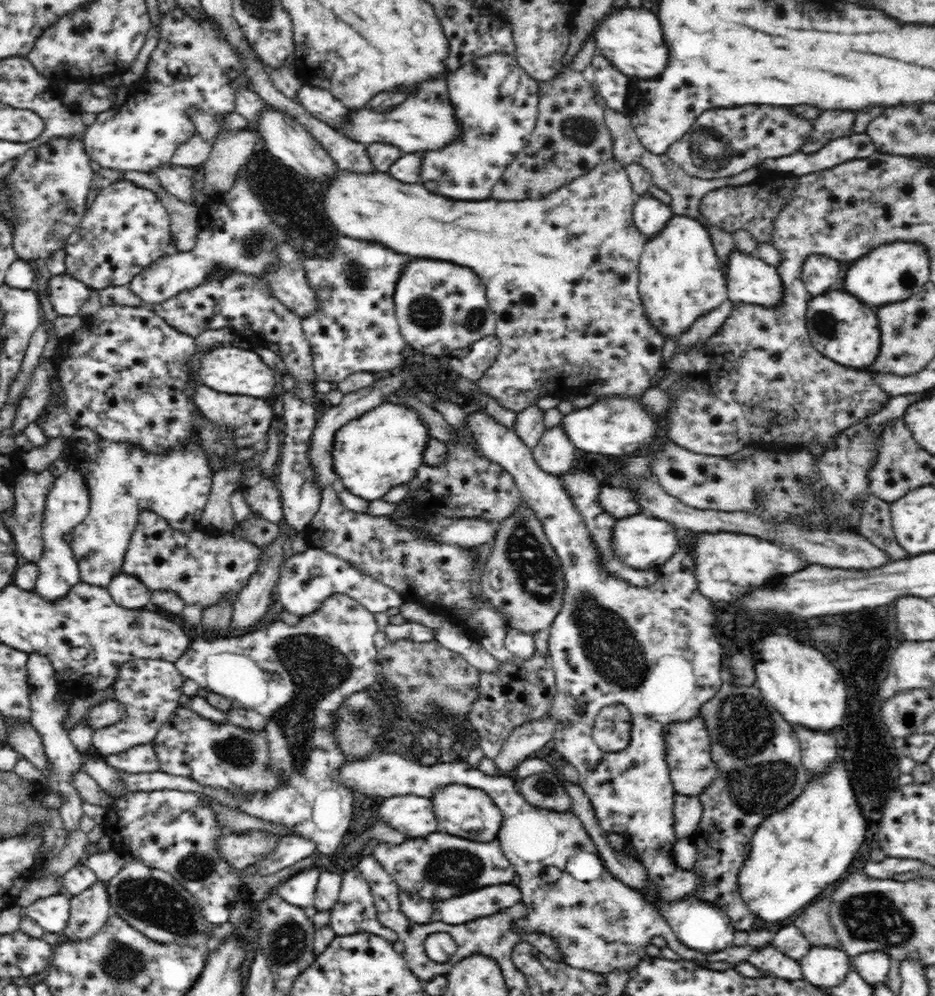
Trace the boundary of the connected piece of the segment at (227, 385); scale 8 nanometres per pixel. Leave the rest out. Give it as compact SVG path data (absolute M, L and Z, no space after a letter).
M231 344L218 345L205 352L199 363L199 383L212 390L262 399L273 394L276 371L268 367L254 350L234 347Z

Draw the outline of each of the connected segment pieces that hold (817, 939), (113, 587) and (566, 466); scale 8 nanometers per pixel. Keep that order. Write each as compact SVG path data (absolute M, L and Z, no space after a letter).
M819 899L805 908L794 921L793 926L803 934L812 946L834 946L841 948L836 934L828 921L829 902Z
M117 574L107 586L114 602L128 609L138 610L151 603L151 592L136 577Z
M560 425L543 433L540 442L533 448L533 458L540 469L553 475L573 469L577 449L567 436Z

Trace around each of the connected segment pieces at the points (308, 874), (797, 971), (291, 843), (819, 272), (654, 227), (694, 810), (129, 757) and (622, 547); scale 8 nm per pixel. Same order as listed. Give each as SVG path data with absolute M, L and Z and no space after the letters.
M312 868L302 873L297 873L287 882L276 886L273 892L293 906L302 909L314 906L320 874L319 868Z
M772 946L758 949L747 958L747 961L755 966L762 976L804 979L799 961L790 959Z
M286 835L279 838L275 853L269 854L257 865L259 873L274 876L276 872L290 868L299 861L314 854L315 843L298 835Z
M811 254L804 260L801 278L806 290L810 294L824 294L830 290L836 282L842 280L845 265L836 257L824 254Z
M650 194L636 197L633 206L633 221L648 241L664 228L672 218L672 214L669 205L665 205Z
M677 794L674 800L673 825L676 840L691 836L702 818L702 805L698 796Z
M152 743L136 745L123 753L110 754L108 757L100 757L99 753L92 750L86 750L84 754L81 754L78 750L78 757L80 757L80 763L92 757L96 761L106 763L108 767L114 767L130 774L151 773L158 771L160 768Z
M644 512L618 519L611 538L612 552L624 565L638 570L655 570L662 566L680 548L679 540L683 531Z

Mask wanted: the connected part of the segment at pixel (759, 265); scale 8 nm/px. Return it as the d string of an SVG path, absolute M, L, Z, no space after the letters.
M735 248L729 259L726 279L728 298L731 301L752 303L752 305L764 307L780 306L780 302L783 302L783 284L781 284L777 268L768 265L756 254L740 253L740 250Z

